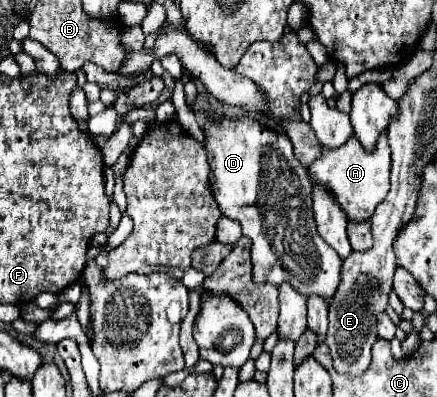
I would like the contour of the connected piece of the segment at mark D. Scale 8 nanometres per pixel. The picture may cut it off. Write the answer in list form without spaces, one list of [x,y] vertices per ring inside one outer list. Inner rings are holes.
[[[243,115],[237,119],[219,119],[219,121],[205,121],[203,127],[205,135],[205,149],[211,165],[209,185],[213,197],[221,209],[221,213],[229,219],[235,219],[243,227],[243,235],[247,235],[253,243],[251,259],[253,259],[253,279],[255,281],[269,281],[279,285],[281,281],[289,281],[293,289],[303,295],[323,295],[331,301],[341,269],[341,257],[321,241],[317,233],[313,209],[311,209],[311,181],[307,169],[297,161],[293,155],[293,145],[289,137],[267,129],[261,121],[251,115]]]

